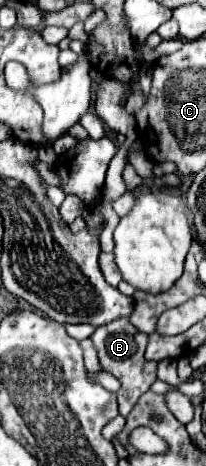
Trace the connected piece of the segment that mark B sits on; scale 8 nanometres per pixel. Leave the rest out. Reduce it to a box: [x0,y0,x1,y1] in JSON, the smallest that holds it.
[91,317,157,417]

